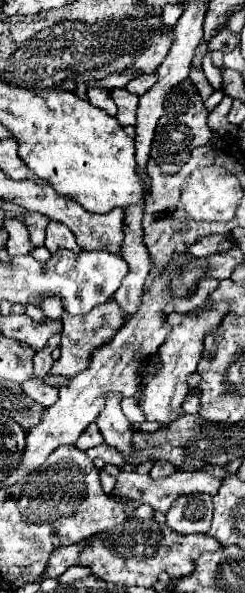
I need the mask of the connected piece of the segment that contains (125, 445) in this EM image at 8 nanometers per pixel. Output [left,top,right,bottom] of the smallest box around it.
[97,394,137,458]

